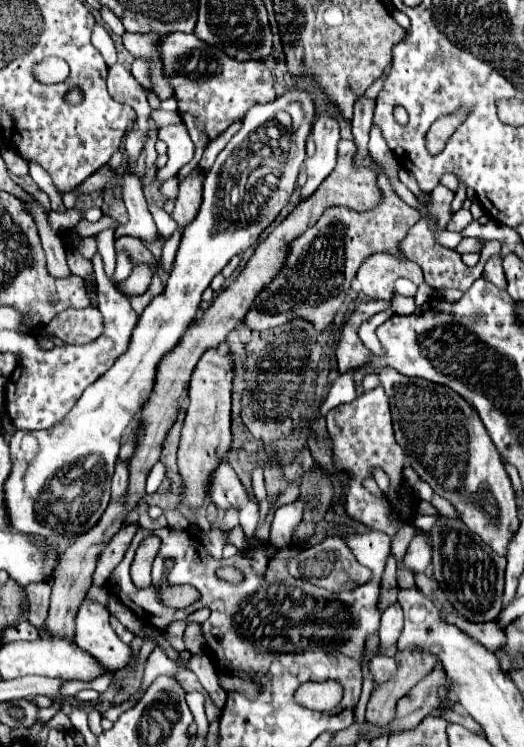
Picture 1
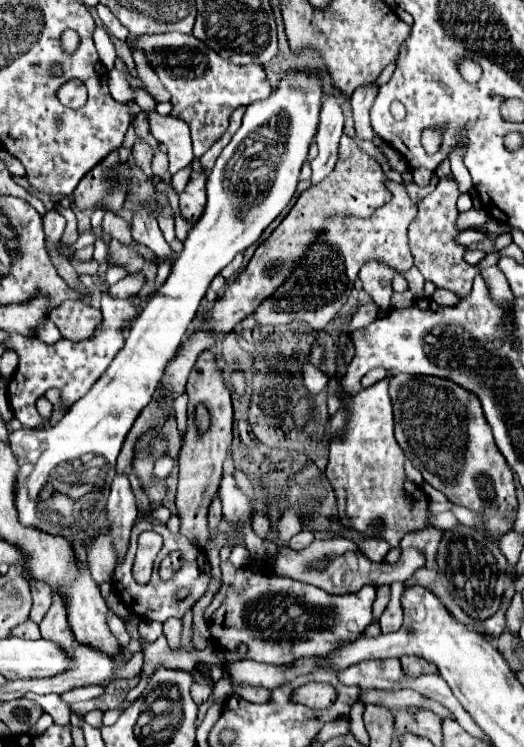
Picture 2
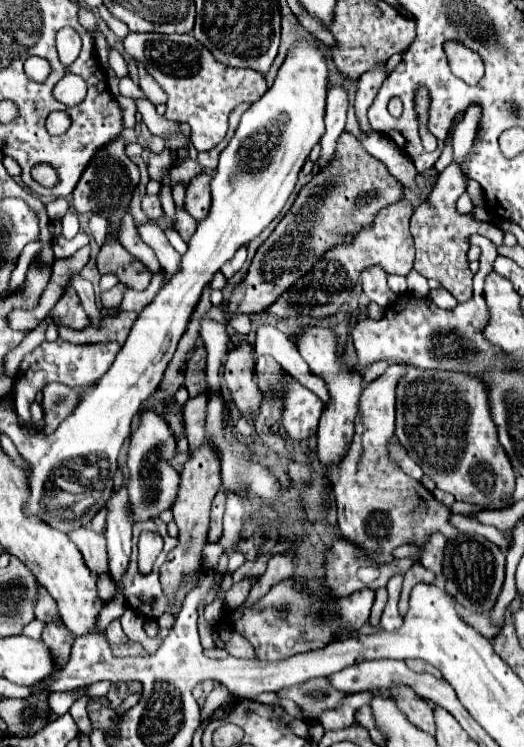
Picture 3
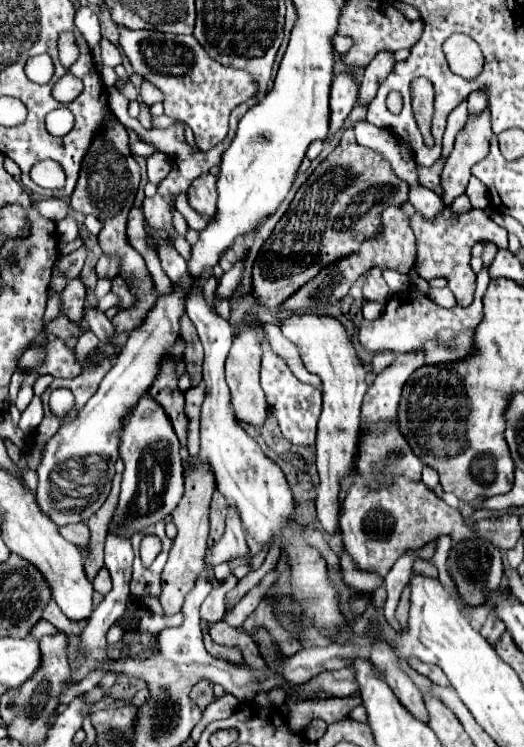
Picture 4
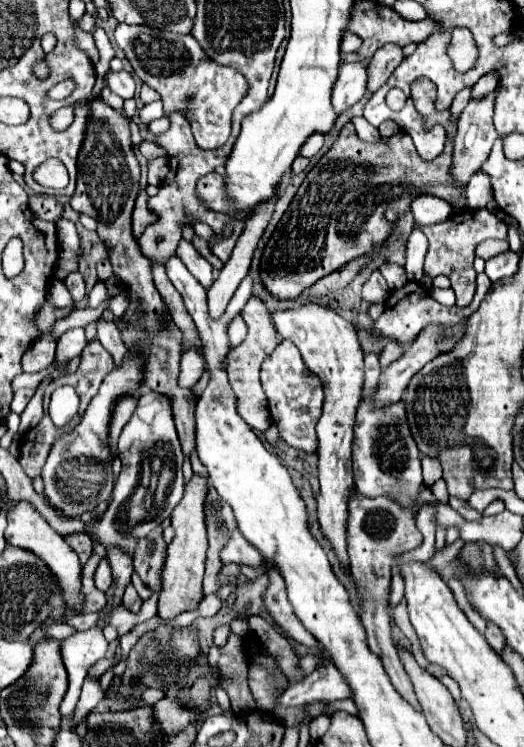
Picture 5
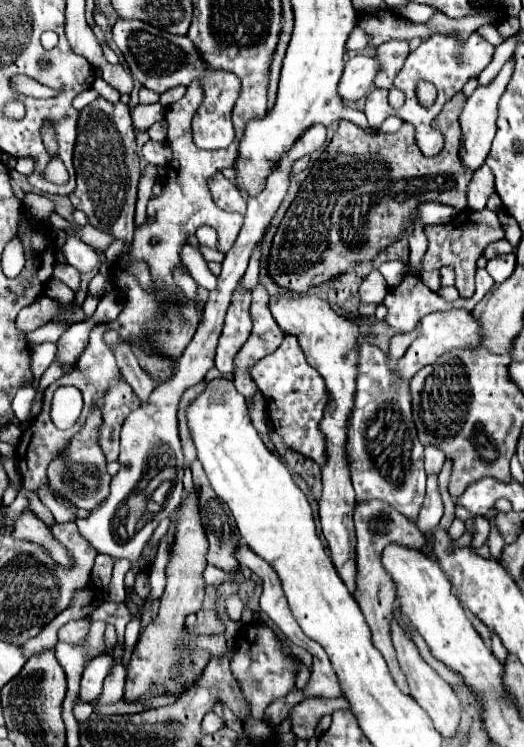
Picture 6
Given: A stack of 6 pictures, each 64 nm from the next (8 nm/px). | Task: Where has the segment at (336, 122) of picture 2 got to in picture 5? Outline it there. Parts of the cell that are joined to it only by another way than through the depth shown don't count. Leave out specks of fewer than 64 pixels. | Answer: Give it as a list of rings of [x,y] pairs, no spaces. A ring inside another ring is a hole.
[[[352,62],[340,68],[338,80],[332,90],[332,106],[338,116],[366,94],[366,74],[368,72],[364,62]]]

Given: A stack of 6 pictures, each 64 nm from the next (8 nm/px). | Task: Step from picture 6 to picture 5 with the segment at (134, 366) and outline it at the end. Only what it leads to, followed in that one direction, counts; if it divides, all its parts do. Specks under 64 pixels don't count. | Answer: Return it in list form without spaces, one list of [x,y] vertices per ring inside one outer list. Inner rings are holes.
[[[102,318],[96,320],[96,330],[98,330],[98,340],[100,344],[112,354],[114,362],[122,362],[122,358],[126,356],[128,348],[122,344],[120,340],[120,330],[116,326],[116,322],[106,322]]]

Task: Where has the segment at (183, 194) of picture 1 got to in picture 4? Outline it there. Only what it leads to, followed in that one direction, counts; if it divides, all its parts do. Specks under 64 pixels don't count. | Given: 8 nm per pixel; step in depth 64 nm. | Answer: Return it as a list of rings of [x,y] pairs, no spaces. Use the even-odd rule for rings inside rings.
[[[204,174],[196,178],[188,190],[188,204],[204,218],[216,214],[216,176]]]

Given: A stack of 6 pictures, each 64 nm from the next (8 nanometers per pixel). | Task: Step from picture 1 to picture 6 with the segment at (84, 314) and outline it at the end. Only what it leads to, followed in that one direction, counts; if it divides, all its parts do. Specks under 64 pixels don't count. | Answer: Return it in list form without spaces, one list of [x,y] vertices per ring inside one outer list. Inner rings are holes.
[[[56,264],[54,276],[56,276],[58,280],[62,280],[68,288],[72,288],[74,294],[80,292],[80,274],[76,272],[76,268],[72,268],[72,266],[68,266],[68,264]]]

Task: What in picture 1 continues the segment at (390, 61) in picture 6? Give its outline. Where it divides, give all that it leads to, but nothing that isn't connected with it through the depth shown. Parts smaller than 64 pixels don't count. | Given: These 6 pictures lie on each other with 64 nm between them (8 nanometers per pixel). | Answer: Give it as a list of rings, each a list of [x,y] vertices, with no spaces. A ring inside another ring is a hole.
[[[364,96],[358,98],[358,102],[354,104],[352,118],[352,134],[356,142],[354,162],[356,166],[368,166],[376,172],[378,188],[382,192],[380,204],[366,212],[356,212],[344,206],[332,206],[324,210],[324,214],[312,228],[308,228],[306,232],[302,232],[302,236],[292,240],[292,244],[288,246],[284,268],[264,290],[260,290],[260,296],[256,296],[252,308],[242,320],[250,330],[260,332],[266,328],[276,328],[290,322],[292,318],[304,318],[312,322],[316,330],[324,330],[342,306],[350,282],[356,276],[360,264],[372,252],[398,254],[400,240],[420,220],[420,214],[394,194],[390,180],[384,176],[380,168],[376,168],[368,154],[368,132],[372,126],[372,114],[374,100],[366,100]]]

